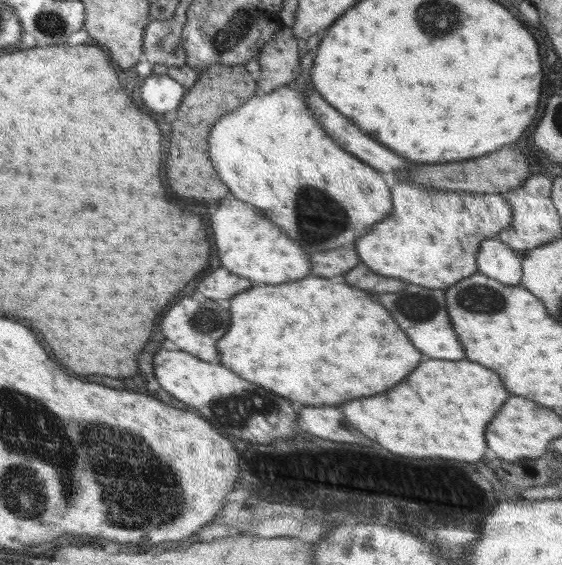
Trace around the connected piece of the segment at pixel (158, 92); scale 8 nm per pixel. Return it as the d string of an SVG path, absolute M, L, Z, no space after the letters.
M151 74L141 86L141 100L151 112L165 113L175 110L188 90L169 75Z

